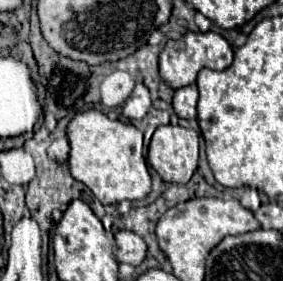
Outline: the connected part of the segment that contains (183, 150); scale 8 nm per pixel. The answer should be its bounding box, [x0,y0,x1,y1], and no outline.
[147,125,200,183]

